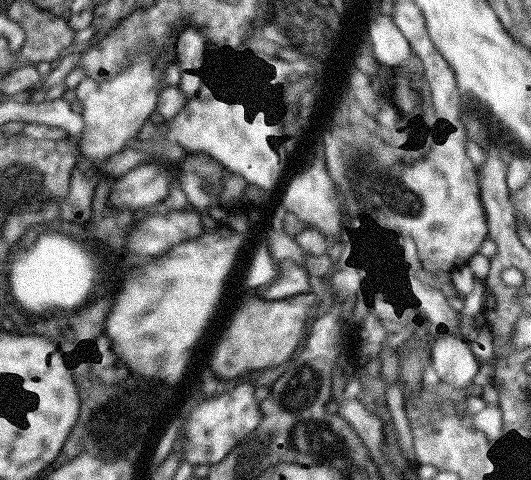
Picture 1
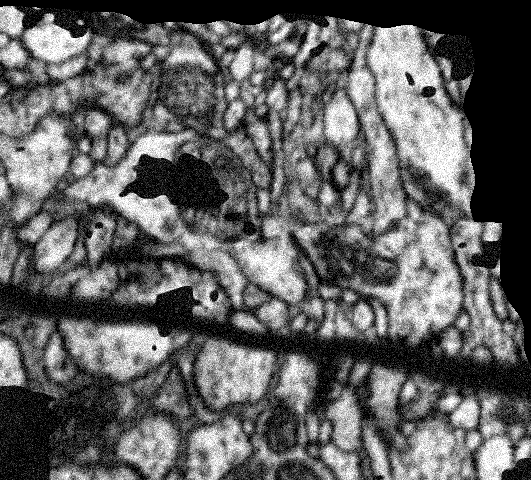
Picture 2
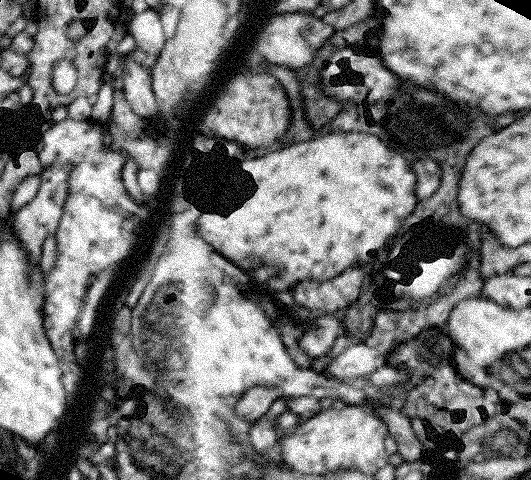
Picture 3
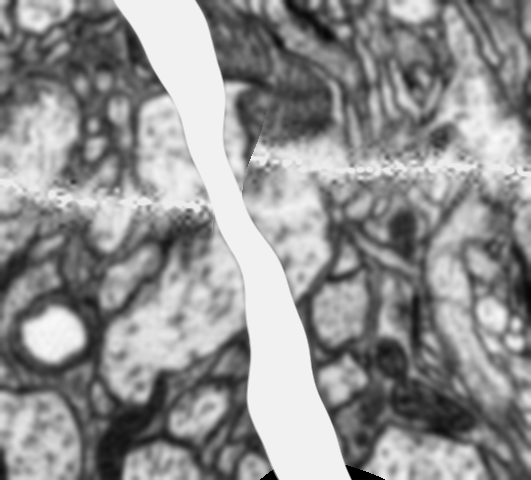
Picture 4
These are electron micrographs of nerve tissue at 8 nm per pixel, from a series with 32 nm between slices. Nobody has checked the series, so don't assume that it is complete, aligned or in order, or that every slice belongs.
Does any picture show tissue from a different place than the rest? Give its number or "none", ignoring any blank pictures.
none

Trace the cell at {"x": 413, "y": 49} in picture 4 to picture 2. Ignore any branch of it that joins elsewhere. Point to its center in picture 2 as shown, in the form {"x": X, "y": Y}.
{"x": 326, "y": 158}

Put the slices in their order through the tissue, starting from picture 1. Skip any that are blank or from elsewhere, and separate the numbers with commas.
1, 2, 3, 4

